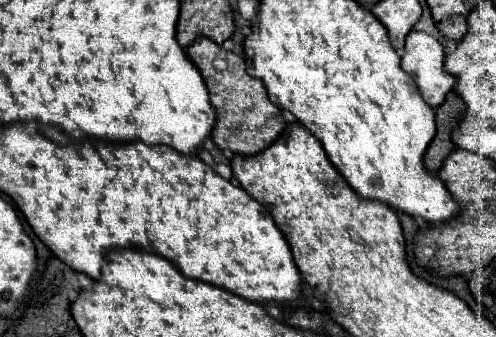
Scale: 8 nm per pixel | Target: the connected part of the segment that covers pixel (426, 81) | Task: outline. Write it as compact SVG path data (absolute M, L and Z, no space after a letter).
M419 30L409 32L401 58L401 68L409 76L413 76L421 96L431 108L441 106L447 92L457 82L455 76L445 72L443 60L443 46L431 34Z

